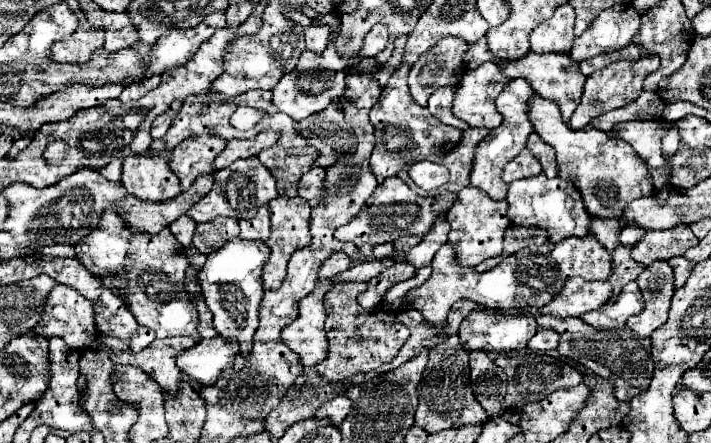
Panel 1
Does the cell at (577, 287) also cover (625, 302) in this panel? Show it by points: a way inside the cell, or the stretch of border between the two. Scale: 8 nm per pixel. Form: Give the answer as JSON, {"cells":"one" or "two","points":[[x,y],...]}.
{"cells":"two","points":[[581,317],[582,315],[585,315],[587,312],[592,312],[593,310],[601,308],[601,306],[603,306],[605,302],[608,302],[610,300]]}

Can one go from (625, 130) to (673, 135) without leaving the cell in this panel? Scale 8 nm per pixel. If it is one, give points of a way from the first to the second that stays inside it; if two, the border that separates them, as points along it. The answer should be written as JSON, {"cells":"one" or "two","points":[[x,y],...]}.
{"cells":"two","points":[[668,161],[664,159],[664,155],[662,155],[662,139],[663,136],[669,131],[670,125]]}

